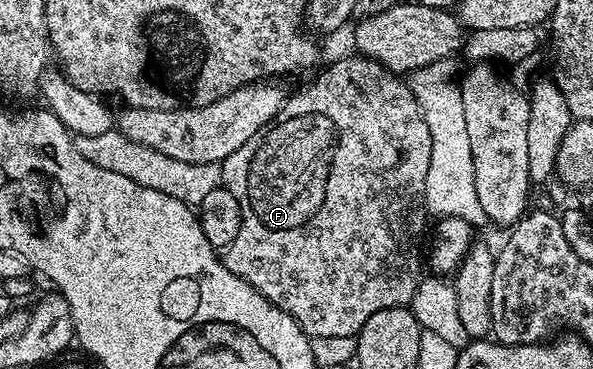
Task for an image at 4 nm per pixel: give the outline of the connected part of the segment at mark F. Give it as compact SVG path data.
M354 56L344 62L335 62L328 68L327 74L320 76L316 82L308 84L304 90L292 93L287 101L257 132L257 136L249 136L237 152L230 154L221 163L223 183L233 196L237 196L237 204L241 204L241 220L243 227L237 232L237 240L222 251L221 261L241 280L248 282L258 294L265 296L277 308L284 310L307 334L308 338L317 336L355 336L359 329L373 316L373 312L381 312L385 308L398 306L410 307L414 294L418 290L421 279L419 272L419 237L423 234L423 225L429 219L425 209L423 193L425 192L425 176L429 176L429 156L431 155L431 137L429 126L425 124L417 100L413 96L410 85L392 70L386 70L380 62L372 58Z

